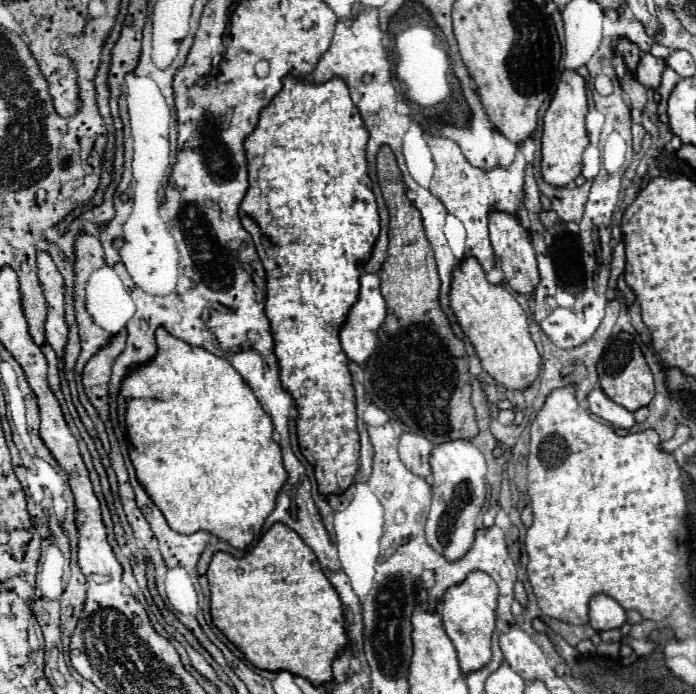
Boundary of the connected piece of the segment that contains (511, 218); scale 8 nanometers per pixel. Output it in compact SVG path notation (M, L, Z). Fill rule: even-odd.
M491 209L489 211L489 235L491 235L493 251L495 251L495 265L503 269L505 281L517 293L531 293L535 285L539 283L539 275L537 275L537 261L535 261L533 245L529 241L529 233L523 229L523 225L517 221L515 215Z

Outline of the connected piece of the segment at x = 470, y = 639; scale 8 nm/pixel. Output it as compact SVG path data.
M481 571L469 573L461 583L449 587L443 595L443 627L457 649L461 671L467 675L481 669L491 659L491 635L495 631L497 585Z

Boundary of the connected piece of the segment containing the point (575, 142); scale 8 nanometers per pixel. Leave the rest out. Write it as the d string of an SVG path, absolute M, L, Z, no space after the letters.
M563 71L555 97L543 117L541 175L545 183L553 187L567 187L571 181L575 181L581 175L581 157L585 147L589 145L587 131L585 131L585 115L587 115L585 81L575 71Z

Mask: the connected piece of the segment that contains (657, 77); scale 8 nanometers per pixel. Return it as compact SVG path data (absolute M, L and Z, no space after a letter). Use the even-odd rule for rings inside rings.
M643 53L641 55L641 61L637 65L637 81L643 83L645 87L653 87L657 89L659 87L659 81L661 81L661 73L665 69L665 61L663 59L657 59L653 57L651 53Z

